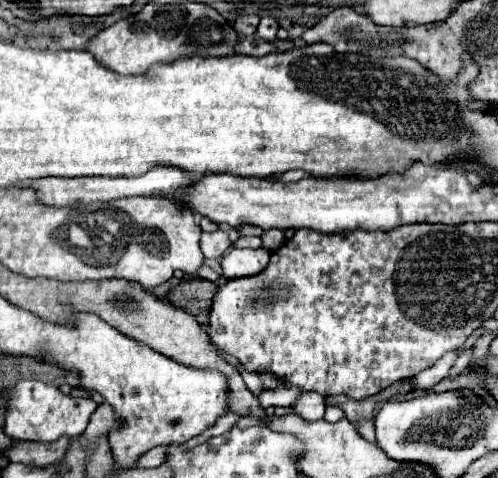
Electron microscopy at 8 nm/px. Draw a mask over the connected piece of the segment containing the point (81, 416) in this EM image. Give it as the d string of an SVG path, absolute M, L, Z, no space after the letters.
M20 380L12 388L4 390L6 400L6 412L4 412L4 434L12 440L40 440L40 442L52 442L60 436L76 438L80 436L92 412L96 410L96 402L92 398L72 398L60 392L60 388L38 382L38 380Z

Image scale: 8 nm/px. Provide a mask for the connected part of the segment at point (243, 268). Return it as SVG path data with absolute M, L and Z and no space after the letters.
M232 248L228 254L222 256L222 274L226 280L254 276L266 268L268 258L270 258L270 252L264 248L258 248L258 250Z

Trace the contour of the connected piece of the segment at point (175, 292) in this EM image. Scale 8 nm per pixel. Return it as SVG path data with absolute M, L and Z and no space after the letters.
M192 278L192 280L184 280L176 288L172 288L168 292L168 300L176 308L182 308L188 314L192 314L200 324L208 324L216 290L218 290L218 286L210 280Z

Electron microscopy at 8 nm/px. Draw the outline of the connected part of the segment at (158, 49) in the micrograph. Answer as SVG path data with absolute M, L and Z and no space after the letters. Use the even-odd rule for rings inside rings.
M148 2L138 14L126 16L110 28L98 32L88 46L88 52L104 66L118 74L146 74L154 64L170 64L180 58L226 58L236 54L238 32L222 14L208 4L156 4ZM218 20L218 22L214 22ZM204 26L212 26L204 34Z

